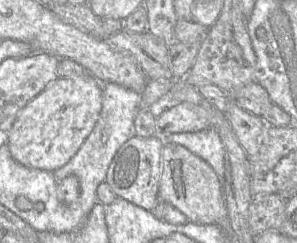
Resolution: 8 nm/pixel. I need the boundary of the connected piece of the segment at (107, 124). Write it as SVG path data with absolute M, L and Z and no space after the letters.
M105 83L103 85L103 100L100 116L92 132L84 141L77 153L63 167L53 172L57 182L74 175L80 182L80 193L83 191L82 181L94 179L94 176L106 179L109 165L119 148L134 135L134 118L139 110L141 94L116 83Z

